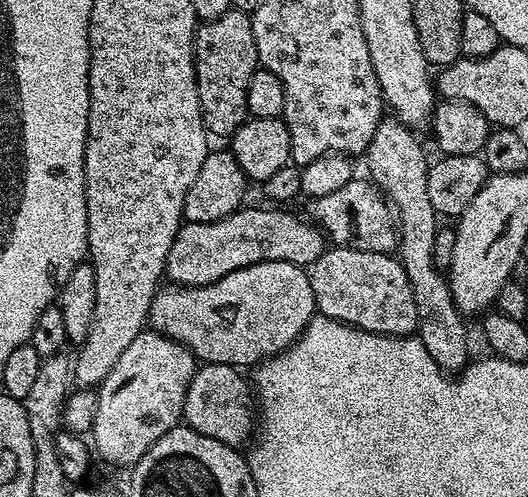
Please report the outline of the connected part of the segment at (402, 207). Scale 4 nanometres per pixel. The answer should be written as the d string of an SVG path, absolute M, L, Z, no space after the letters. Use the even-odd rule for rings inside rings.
M382 119L374 131L374 139L370 139L370 147L366 154L371 180L388 198L394 216L398 222L398 260L406 271L406 279L410 279L410 287L414 295L416 308L416 323L421 343L430 351L430 359L438 363L438 367L449 375L456 375L463 370L470 360L468 354L468 325L465 314L454 303L454 295L448 286L447 276L436 266L436 221L438 215L430 203L430 195L426 192L426 179L430 157L424 154L420 141L415 137L413 130L395 119Z

